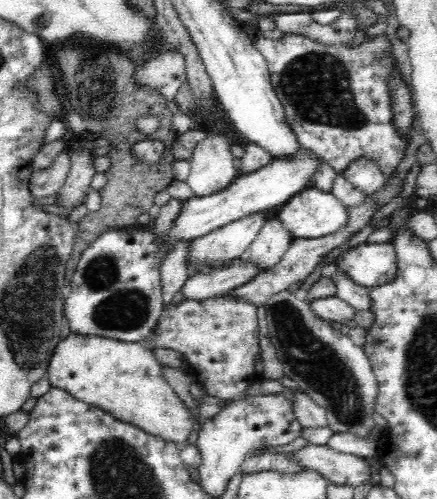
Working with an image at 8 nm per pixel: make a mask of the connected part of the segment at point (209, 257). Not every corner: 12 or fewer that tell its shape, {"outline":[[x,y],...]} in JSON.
{"outline":[[258,211],[193,239],[190,269],[243,258],[266,220]]}

